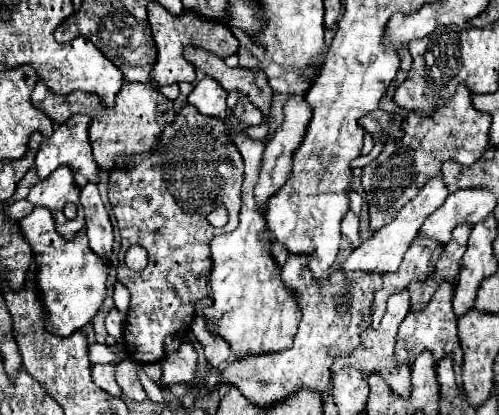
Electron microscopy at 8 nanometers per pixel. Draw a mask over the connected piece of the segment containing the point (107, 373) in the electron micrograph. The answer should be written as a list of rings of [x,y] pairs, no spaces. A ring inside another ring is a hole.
[[[109,362],[109,364],[95,364],[93,366],[93,382],[109,392],[111,396],[123,396],[121,388],[117,386],[117,380],[115,380],[115,364]]]

